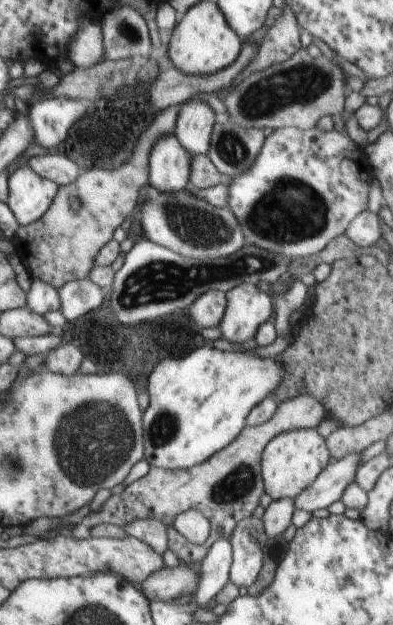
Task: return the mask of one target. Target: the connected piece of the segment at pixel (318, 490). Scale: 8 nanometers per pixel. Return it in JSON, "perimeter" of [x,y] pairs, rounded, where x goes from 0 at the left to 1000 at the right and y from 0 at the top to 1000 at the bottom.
{"perimeter":[[[913,723],[860,736],[842,734],[807,766],[751,795],[751,814],[799,819],[865,800],[880,779],[906,770],[906,754],[919,741],[921,728]]]}

